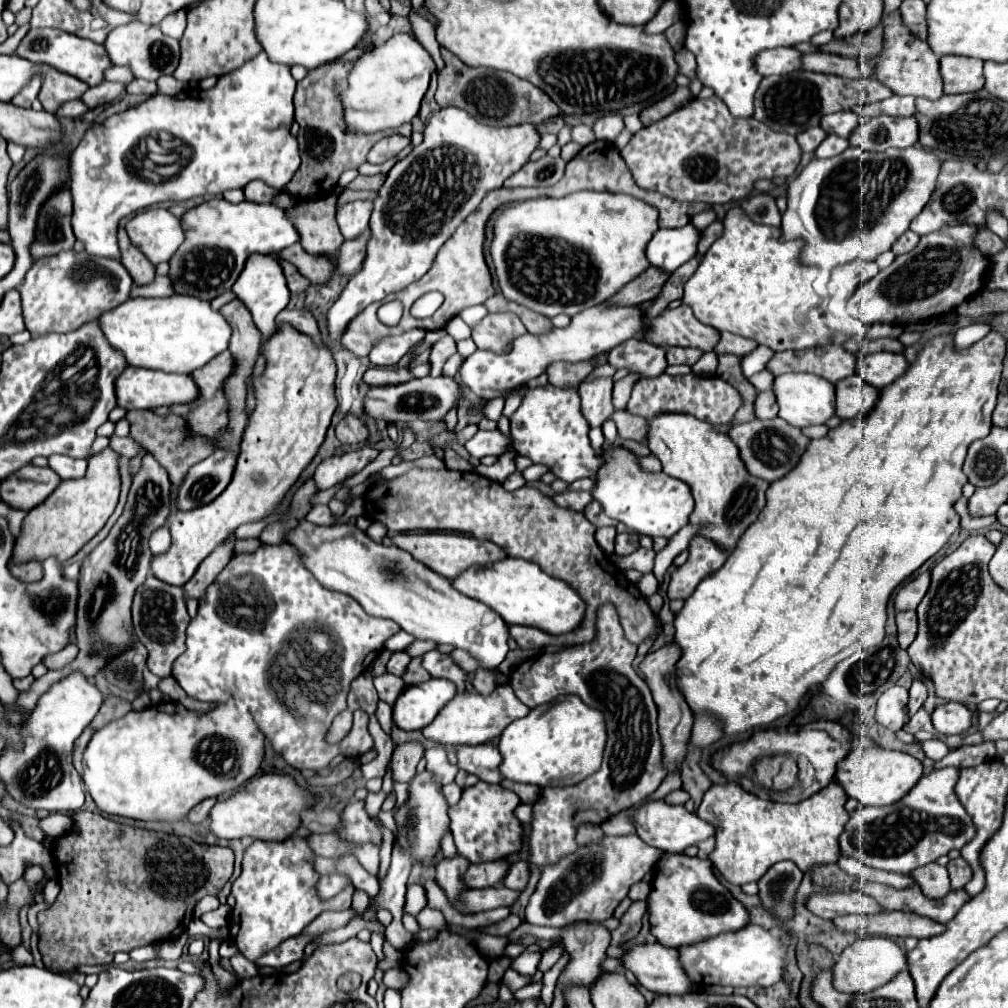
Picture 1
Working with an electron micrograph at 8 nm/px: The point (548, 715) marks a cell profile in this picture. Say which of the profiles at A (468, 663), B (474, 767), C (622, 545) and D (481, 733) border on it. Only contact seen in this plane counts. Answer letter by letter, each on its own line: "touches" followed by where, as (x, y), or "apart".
A: apart
B: touches (499, 762)
C: apart
D: touches (512, 720)

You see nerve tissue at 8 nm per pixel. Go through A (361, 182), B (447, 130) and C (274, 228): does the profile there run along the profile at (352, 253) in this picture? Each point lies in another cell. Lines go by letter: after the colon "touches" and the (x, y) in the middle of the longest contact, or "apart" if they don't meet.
A: apart
B: touches (364, 256)
C: apart

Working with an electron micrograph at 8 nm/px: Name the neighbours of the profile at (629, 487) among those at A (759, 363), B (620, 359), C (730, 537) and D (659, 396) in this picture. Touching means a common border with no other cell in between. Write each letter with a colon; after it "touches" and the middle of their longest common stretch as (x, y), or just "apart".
A: apart
B: apart
C: touches (688, 487)
D: apart

